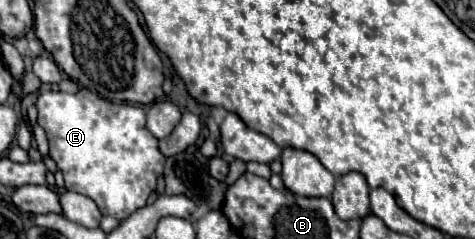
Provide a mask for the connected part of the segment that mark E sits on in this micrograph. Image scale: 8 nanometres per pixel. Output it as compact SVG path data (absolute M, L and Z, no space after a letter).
M80 88L76 94L66 92L42 92L36 100L38 124L44 128L50 142L50 158L64 174L66 190L92 198L100 212L116 220L126 220L138 208L146 206L148 196L156 188L156 180L164 170L164 156L158 150L158 140L146 128L146 112L136 104L114 104L100 98L88 88Z

